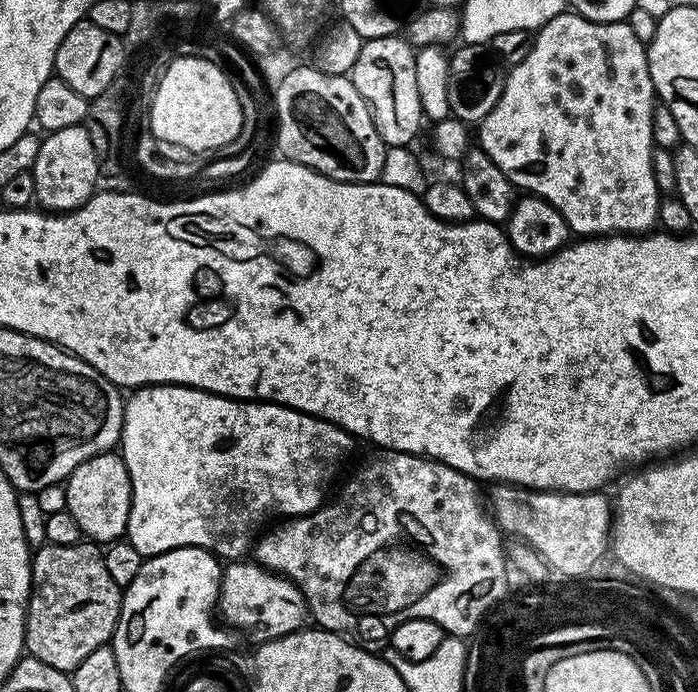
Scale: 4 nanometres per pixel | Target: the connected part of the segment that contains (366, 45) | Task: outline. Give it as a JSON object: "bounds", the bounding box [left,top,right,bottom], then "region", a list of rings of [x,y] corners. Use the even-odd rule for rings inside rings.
{"bounds":[350,35,425,148],"region":[[[403,35],[374,38],[363,41],[350,73],[354,90],[368,104],[374,126],[388,148],[409,147],[420,132],[420,124],[425,123],[422,102],[418,102],[415,61],[416,52]]]}

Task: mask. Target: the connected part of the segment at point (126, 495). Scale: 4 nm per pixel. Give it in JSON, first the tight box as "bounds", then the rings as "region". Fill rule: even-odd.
{"bounds":[63,451,132,541],"region":[[[115,451],[91,456],[75,468],[63,485],[66,510],[73,516],[89,541],[119,541],[128,530],[128,515],[132,509],[132,487],[123,455]]]}

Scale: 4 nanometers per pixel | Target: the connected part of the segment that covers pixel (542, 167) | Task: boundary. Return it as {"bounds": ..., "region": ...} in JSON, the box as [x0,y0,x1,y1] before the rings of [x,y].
{"bounds":[478,10,662,238],"region":[[[565,10],[560,12],[550,22],[546,22],[534,35],[534,46],[529,56],[518,62],[518,66],[508,68],[504,76],[504,89],[498,98],[498,106],[486,114],[486,118],[480,121],[478,131],[480,140],[478,147],[508,176],[517,189],[525,193],[541,196],[562,218],[566,218],[569,233],[580,238],[593,236],[610,236],[613,234],[648,234],[657,227],[660,214],[660,202],[662,193],[654,182],[652,173],[652,110],[658,103],[656,88],[650,78],[650,66],[648,65],[648,50],[645,41],[640,41],[640,36],[631,28],[631,23],[603,24],[594,22],[579,16],[577,12]]]}

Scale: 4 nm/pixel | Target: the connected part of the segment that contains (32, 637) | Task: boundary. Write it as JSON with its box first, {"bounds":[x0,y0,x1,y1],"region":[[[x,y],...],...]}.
{"bounds":[24,542,122,674],"region":[[[92,542],[72,545],[45,543],[32,557],[32,595],[28,597],[28,618],[24,621],[27,655],[71,674],[94,650],[111,641],[120,617],[122,589],[106,570],[104,552]]]}

